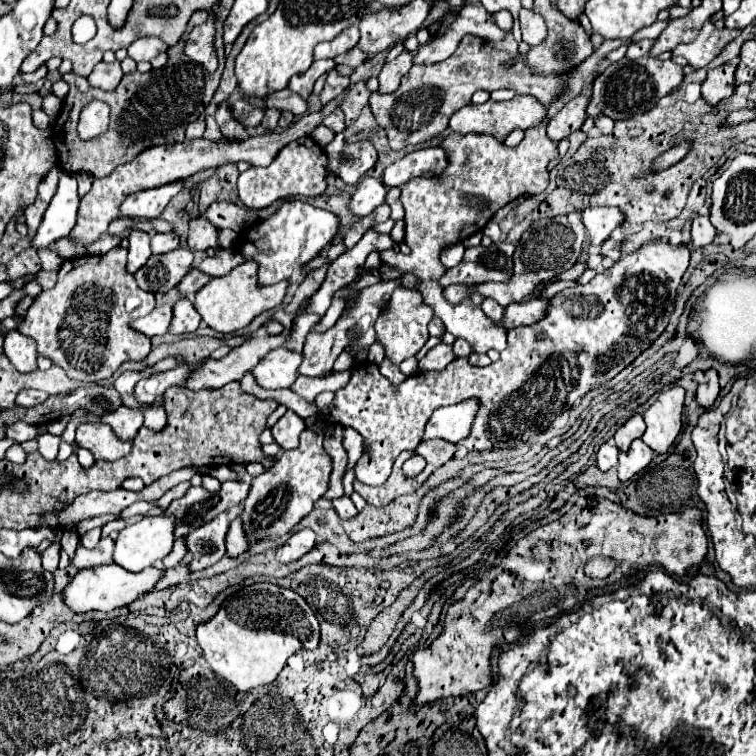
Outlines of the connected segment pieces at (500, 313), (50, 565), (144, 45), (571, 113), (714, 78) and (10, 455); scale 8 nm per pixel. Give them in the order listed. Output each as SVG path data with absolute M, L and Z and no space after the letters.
M485 298L485 302L481 304L481 310L483 310L491 320L495 320L495 322L503 320L503 316L505 316L505 308L499 306L497 302L493 302L491 298Z
M59 542L53 543L46 550L43 550L41 554L42 566L49 572L55 572L57 570L57 564L59 564L61 545Z
M145 36L145 38L139 38L139 40L135 40L129 48L127 48L127 52L129 52L129 56L135 60L135 62L143 62L143 60L153 60L157 54L161 54L161 52L167 52L167 44L165 42L161 42L159 38L153 38L153 36Z
M579 94L575 96L561 112L557 112L557 116L549 122L547 126L547 136L551 140L563 140L567 138L571 132L579 130L585 122L585 108L589 104L589 96L587 94Z
M725 64L709 70L707 80L701 84L701 92L707 104L717 104L735 92L735 66Z
M13 444L13 446L7 450L5 458L11 460L11 462L17 462L17 464L23 464L25 458L27 458L27 454L25 454L25 450L21 448L21 444Z

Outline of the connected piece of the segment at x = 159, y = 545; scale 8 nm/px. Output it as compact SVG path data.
M159 514L143 518L119 532L115 540L115 564L129 572L141 572L147 566L163 560L175 542L173 514Z

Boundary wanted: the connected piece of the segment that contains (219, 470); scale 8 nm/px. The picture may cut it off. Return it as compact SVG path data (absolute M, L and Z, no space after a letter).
M227 465L210 467L208 474L217 478L221 483L225 481L238 481L236 474Z

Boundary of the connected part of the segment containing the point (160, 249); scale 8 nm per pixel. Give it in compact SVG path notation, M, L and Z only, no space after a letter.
M169 232L169 234L155 234L151 238L151 250L153 254L165 254L165 252L171 252L179 246L179 236L175 232Z

